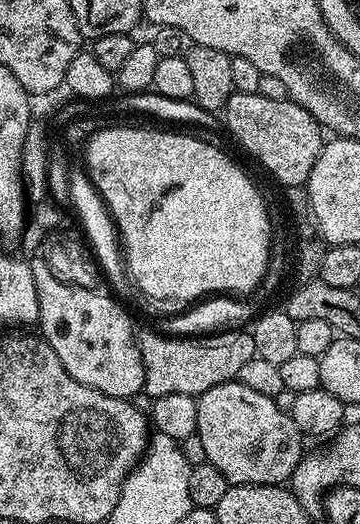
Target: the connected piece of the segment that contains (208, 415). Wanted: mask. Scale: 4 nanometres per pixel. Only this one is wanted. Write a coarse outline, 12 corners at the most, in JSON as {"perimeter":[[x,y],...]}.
{"perimeter":[[222,382],[195,432],[232,486],[286,483],[304,435],[273,398]]}

